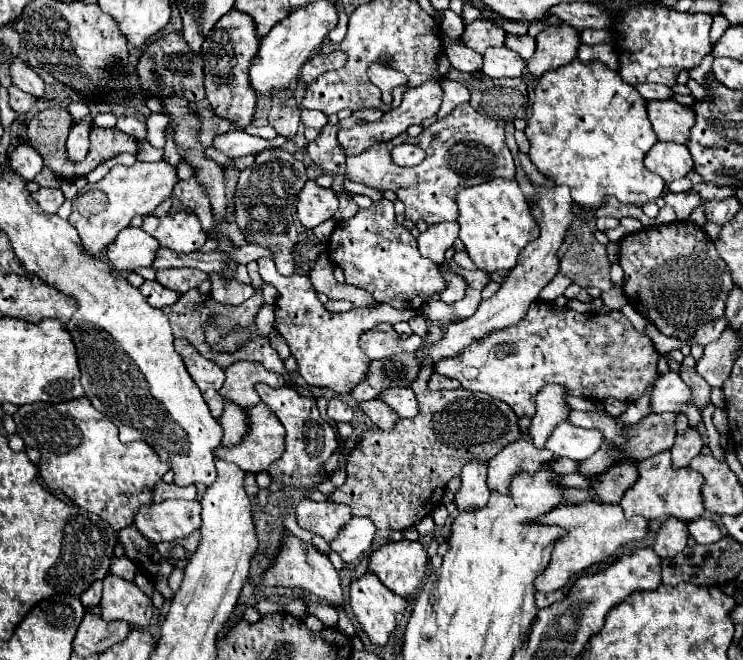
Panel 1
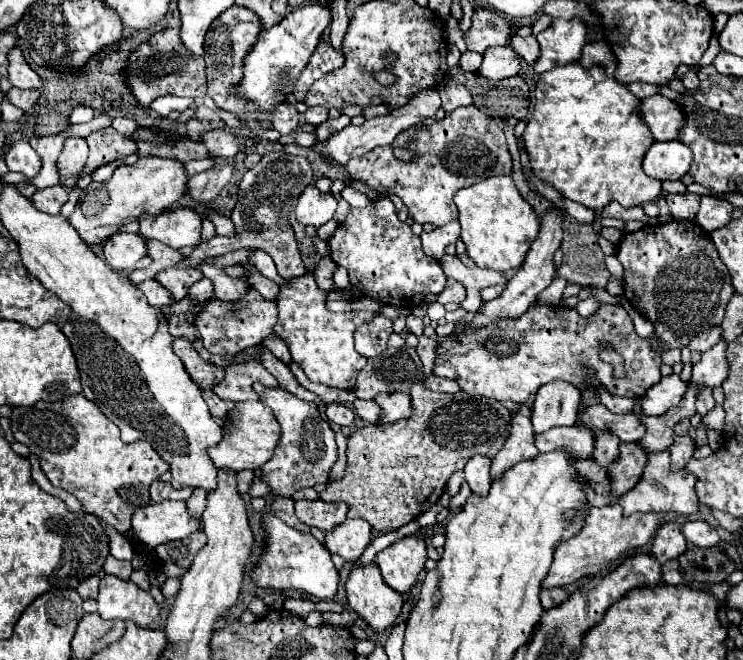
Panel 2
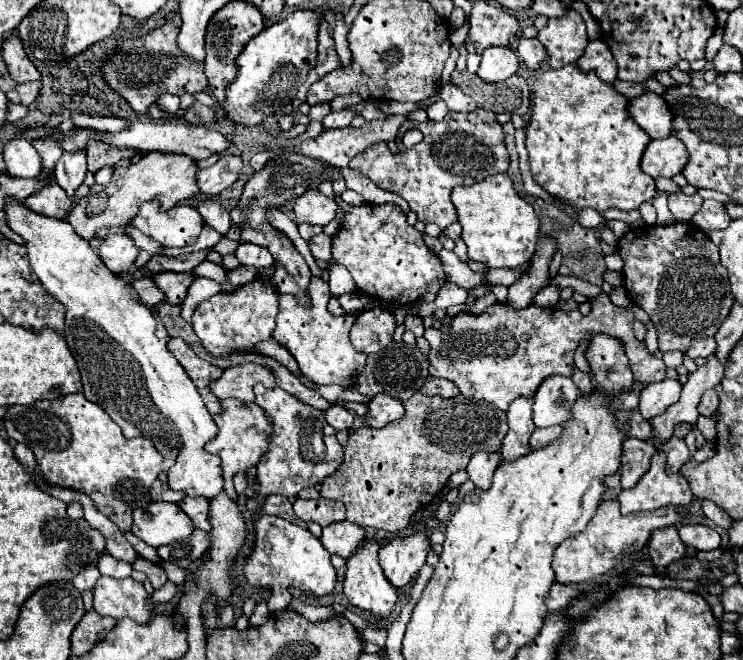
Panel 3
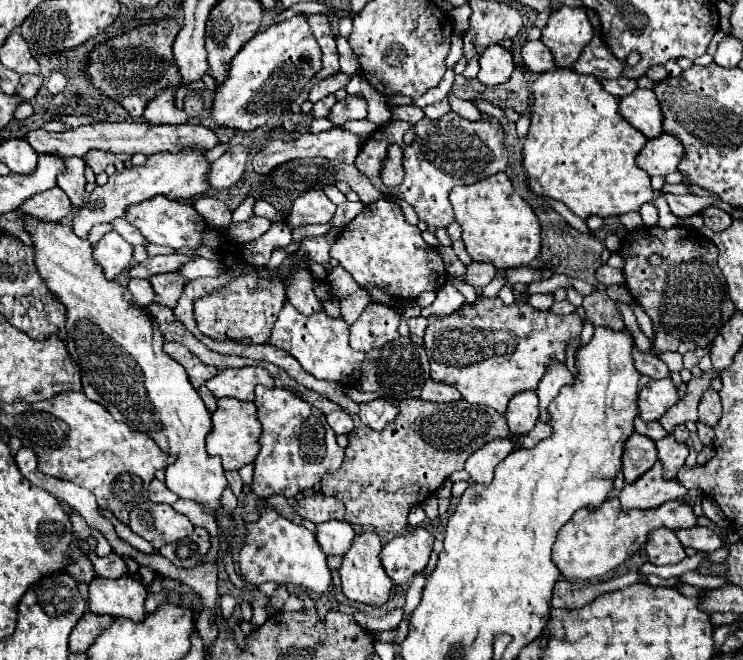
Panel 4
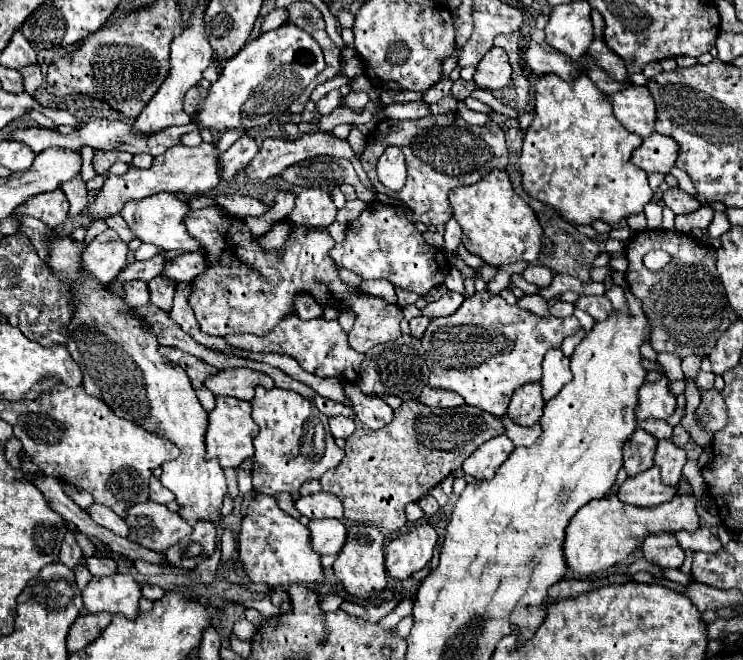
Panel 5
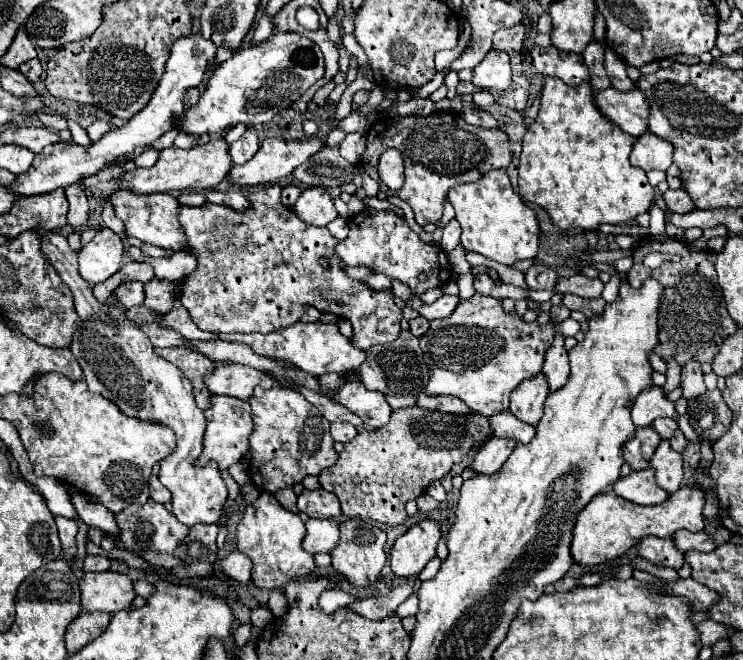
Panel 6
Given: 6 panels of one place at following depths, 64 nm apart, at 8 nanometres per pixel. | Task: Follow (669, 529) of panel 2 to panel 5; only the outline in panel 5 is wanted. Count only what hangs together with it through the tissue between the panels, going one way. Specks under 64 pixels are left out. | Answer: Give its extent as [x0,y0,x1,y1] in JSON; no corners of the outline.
[642,534,684,568]

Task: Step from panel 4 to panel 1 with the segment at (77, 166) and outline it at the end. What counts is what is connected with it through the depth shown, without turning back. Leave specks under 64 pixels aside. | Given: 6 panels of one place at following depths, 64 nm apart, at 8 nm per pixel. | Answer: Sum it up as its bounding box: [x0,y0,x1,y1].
[66,118,92,162]

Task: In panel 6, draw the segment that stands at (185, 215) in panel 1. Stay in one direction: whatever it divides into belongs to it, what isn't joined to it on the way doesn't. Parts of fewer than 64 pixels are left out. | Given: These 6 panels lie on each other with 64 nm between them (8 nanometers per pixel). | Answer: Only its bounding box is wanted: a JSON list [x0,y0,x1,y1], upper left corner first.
[110,192,186,250]

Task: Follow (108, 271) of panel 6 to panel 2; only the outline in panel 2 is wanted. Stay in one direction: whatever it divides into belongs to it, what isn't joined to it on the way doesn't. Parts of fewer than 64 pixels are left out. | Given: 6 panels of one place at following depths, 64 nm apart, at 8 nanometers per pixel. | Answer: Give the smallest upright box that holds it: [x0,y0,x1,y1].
[104,232,146,272]

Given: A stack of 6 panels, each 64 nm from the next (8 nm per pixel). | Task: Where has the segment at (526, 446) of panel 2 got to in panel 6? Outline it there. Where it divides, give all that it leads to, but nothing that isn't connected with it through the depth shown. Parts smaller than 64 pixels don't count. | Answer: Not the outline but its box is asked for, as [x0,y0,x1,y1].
[510,372,548,424]

